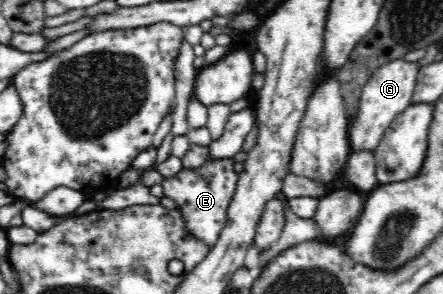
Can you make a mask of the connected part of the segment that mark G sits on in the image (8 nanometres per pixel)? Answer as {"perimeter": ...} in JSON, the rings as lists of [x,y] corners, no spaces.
{"perimeter":[[[396,59],[383,65],[380,65],[371,77],[368,83],[362,88],[360,96],[360,106],[356,116],[350,118],[348,126],[348,139],[350,139],[352,153],[374,150],[380,144],[384,132],[401,113],[412,104],[414,90],[416,89],[416,76],[420,72],[418,61],[406,61],[406,59]]]}

